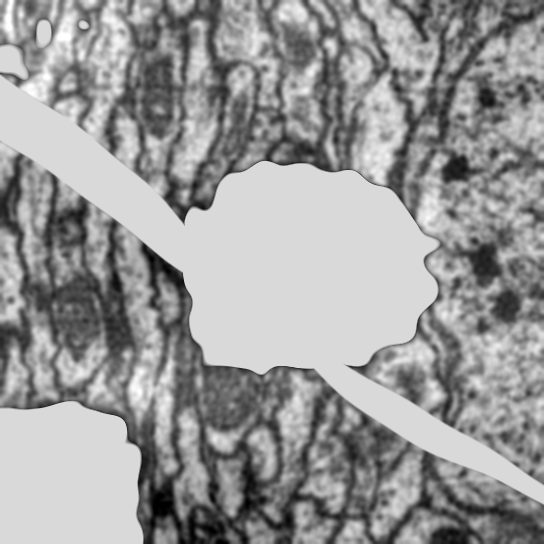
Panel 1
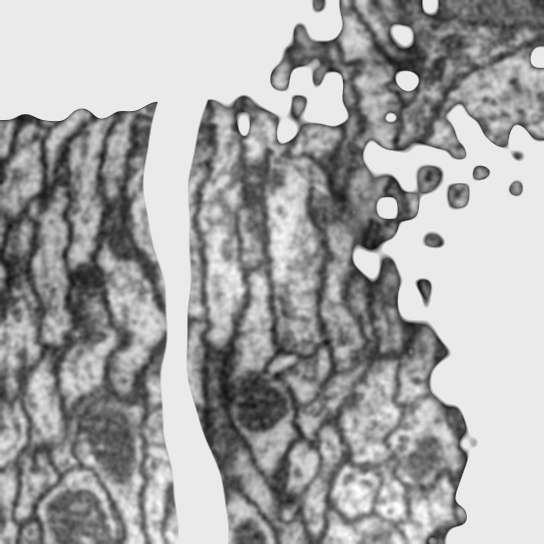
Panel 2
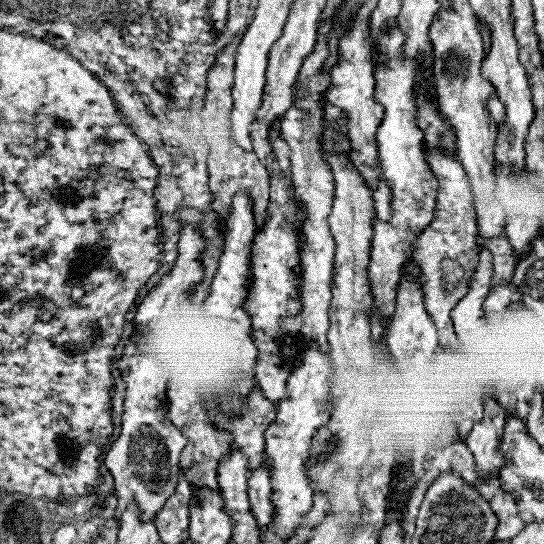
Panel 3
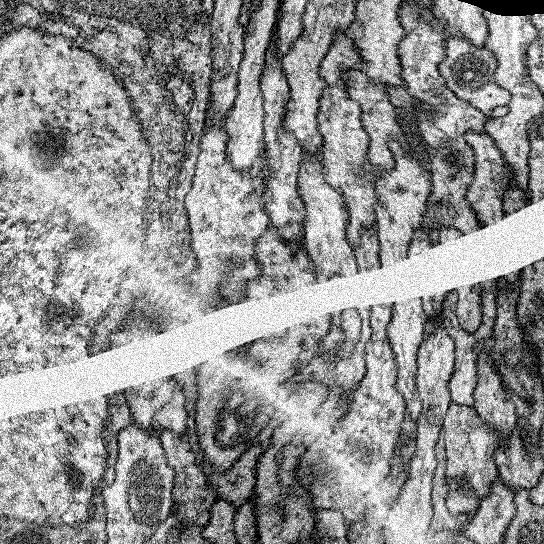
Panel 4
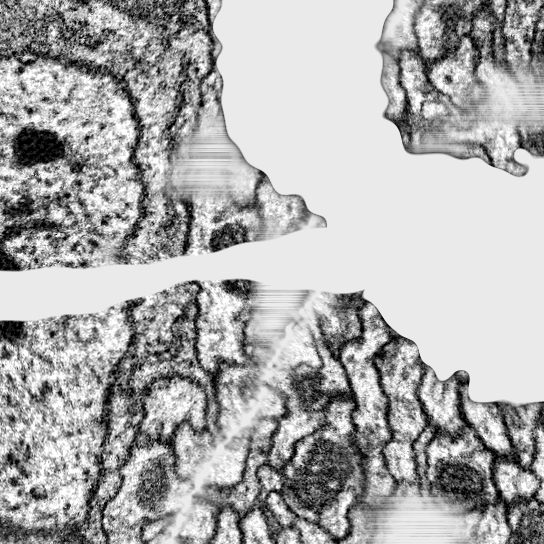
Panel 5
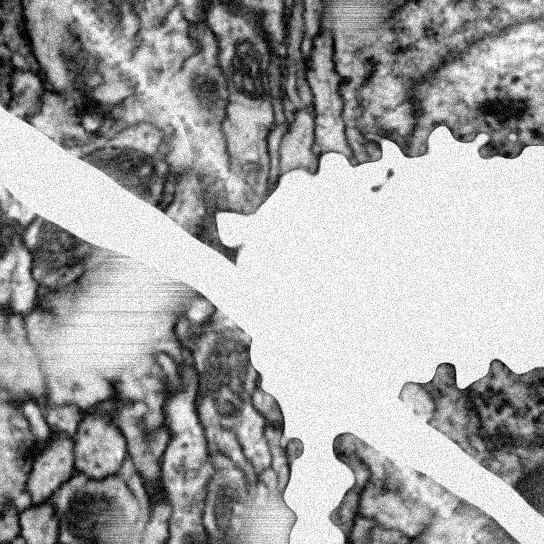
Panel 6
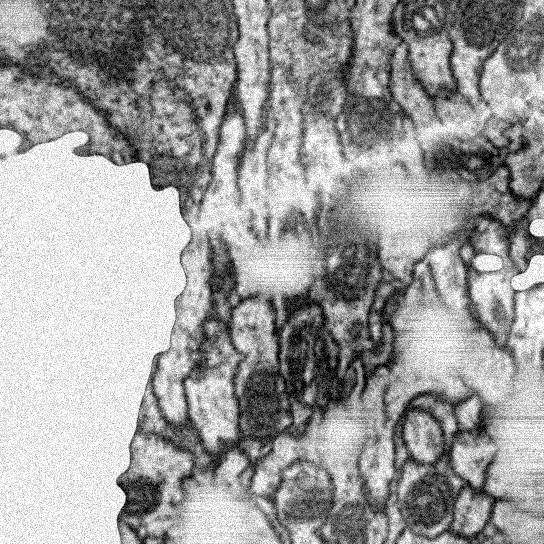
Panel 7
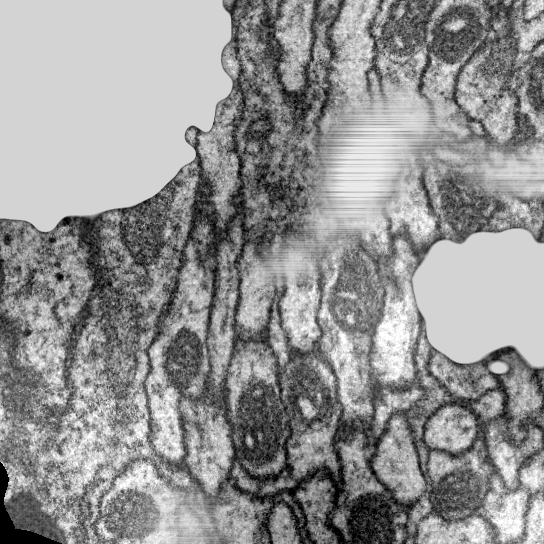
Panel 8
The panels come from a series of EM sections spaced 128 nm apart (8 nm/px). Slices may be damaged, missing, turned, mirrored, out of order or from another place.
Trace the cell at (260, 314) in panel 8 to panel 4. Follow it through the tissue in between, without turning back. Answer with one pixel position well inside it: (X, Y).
(243, 123)

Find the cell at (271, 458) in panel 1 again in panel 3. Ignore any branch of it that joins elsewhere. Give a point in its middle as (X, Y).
(259, 487)

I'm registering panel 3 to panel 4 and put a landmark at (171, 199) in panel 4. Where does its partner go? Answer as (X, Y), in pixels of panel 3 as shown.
(185, 202)

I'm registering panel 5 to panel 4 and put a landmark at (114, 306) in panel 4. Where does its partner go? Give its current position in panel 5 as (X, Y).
(138, 337)

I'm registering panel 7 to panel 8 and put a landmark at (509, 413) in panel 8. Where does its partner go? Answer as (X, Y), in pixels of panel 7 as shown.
(477, 437)

